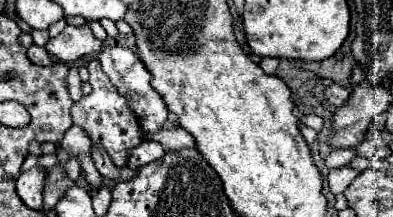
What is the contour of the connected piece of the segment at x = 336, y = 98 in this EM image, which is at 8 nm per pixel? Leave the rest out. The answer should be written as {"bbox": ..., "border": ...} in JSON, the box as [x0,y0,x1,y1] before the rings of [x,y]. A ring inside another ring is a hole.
{"bbox":[324,84,350,108],"border":[[[330,84],[330,86],[324,88],[324,96],[326,96],[326,100],[328,100],[332,106],[338,108],[338,106],[342,106],[342,104],[348,100],[350,92],[348,92],[346,88],[338,86],[338,84]]]}

